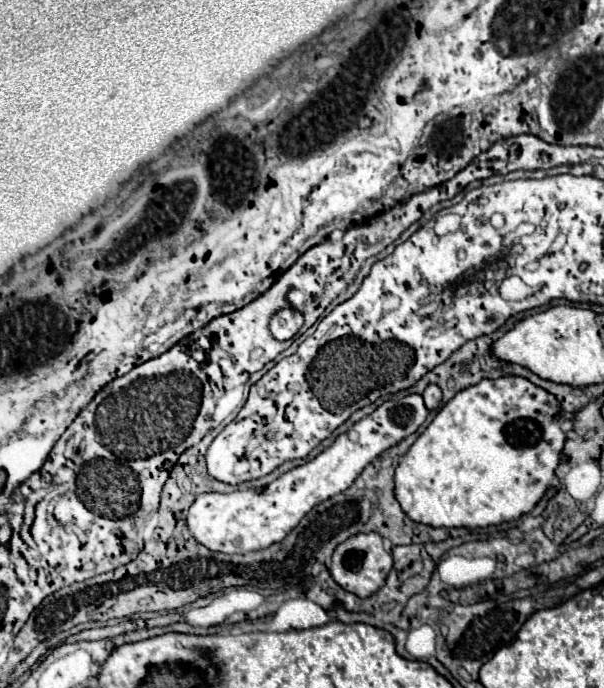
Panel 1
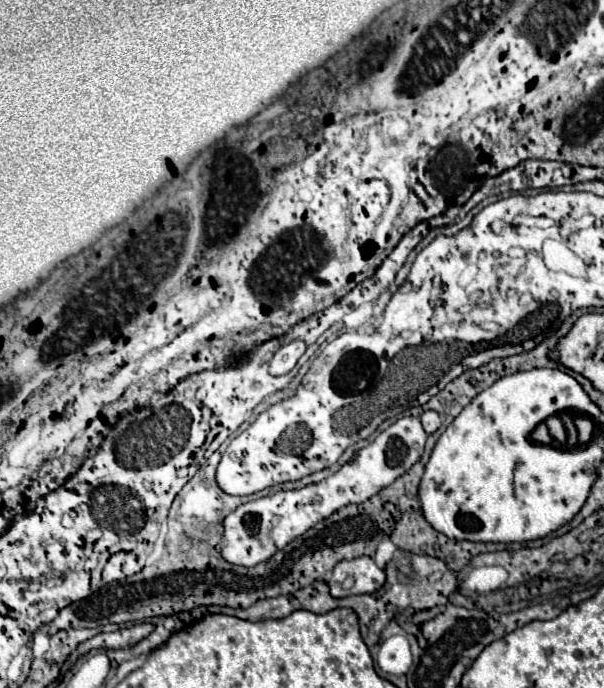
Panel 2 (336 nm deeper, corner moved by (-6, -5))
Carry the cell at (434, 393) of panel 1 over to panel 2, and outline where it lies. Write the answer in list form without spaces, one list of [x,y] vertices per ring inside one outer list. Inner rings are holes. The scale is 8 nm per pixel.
[[[425,411],[425,413],[421,415],[421,423],[423,423],[423,429],[425,429],[427,433],[437,431],[437,429],[439,429],[439,425],[441,425],[439,413],[437,413],[437,411]]]

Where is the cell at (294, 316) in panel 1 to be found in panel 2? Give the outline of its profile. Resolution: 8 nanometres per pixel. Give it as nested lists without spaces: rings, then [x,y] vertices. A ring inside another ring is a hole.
[[[291,341],[291,343],[283,345],[271,359],[271,373],[273,375],[289,373],[303,353],[305,353],[305,343],[303,341]]]

